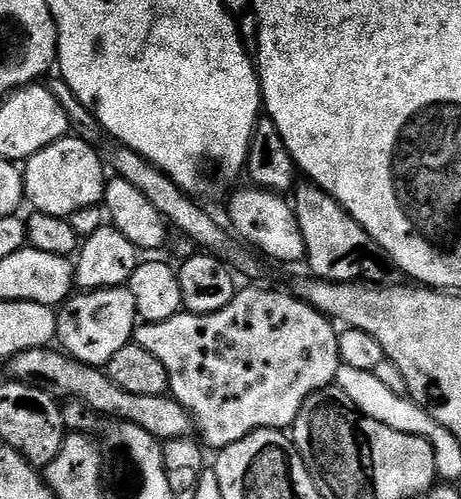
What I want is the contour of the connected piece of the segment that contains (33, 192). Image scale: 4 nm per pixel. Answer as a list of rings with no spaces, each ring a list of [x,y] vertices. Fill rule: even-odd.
[[[67,136],[27,158],[22,175],[25,201],[29,205],[31,202],[37,213],[56,216],[59,220],[69,219],[70,214],[80,212],[80,208],[99,205],[106,197],[108,173],[94,149],[84,138]]]

